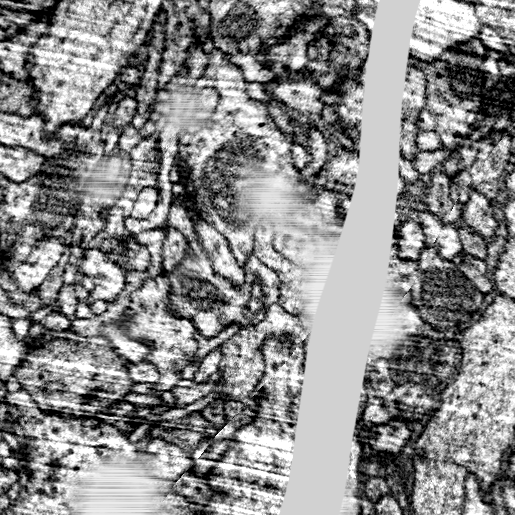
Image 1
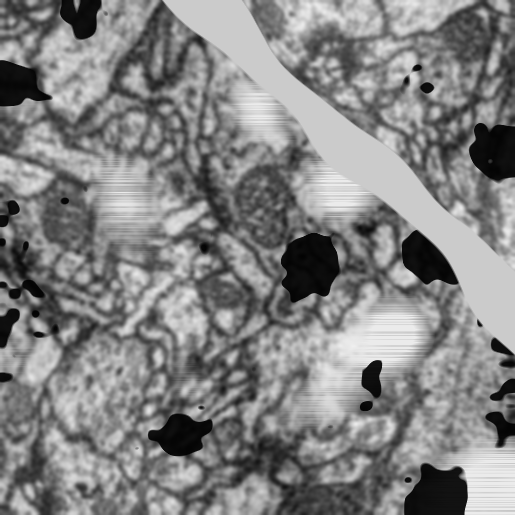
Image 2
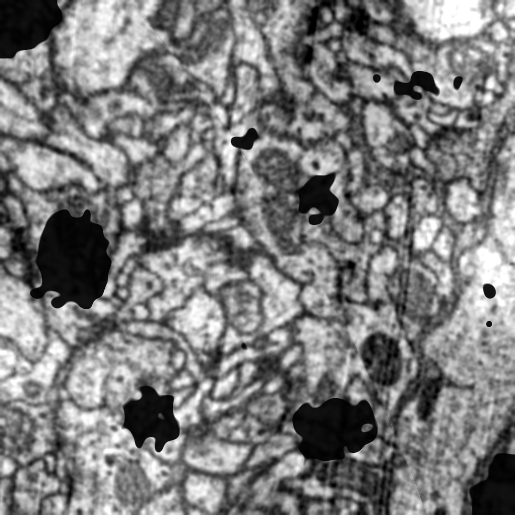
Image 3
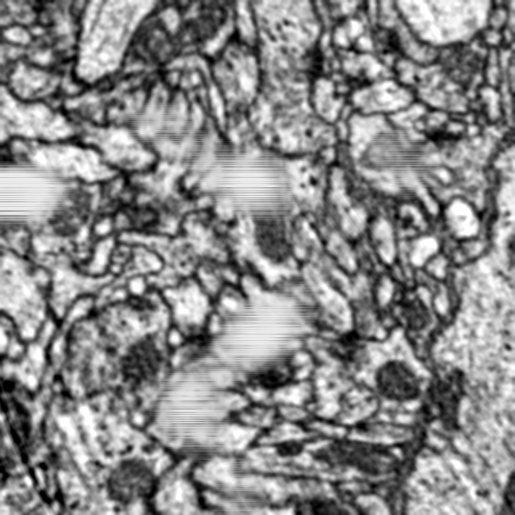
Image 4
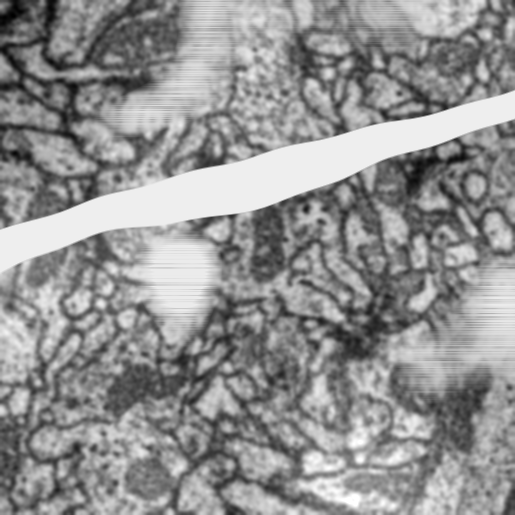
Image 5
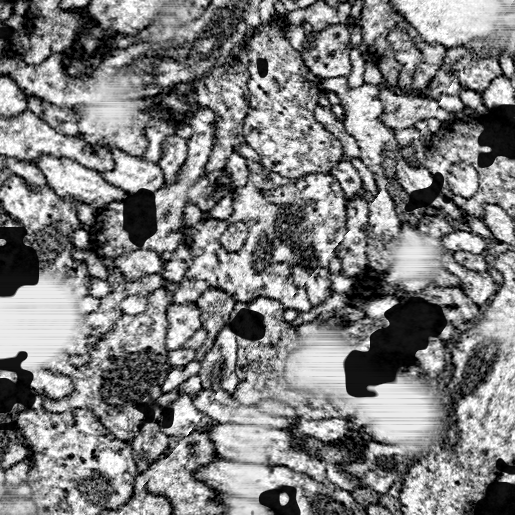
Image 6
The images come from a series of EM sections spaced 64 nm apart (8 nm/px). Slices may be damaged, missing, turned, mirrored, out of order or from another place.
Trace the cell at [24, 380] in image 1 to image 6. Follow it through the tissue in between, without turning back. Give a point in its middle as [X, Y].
[120, 378]

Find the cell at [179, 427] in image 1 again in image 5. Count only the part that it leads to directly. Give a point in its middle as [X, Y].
[259, 464]

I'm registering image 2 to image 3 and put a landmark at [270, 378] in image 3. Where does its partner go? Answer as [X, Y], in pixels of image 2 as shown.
[238, 398]

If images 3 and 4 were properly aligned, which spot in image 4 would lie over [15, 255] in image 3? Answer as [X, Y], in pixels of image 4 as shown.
[12, 234]

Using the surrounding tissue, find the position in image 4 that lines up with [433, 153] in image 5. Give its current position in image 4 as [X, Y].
[437, 128]

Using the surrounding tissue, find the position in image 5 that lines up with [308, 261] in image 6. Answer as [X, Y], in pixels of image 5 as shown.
[351, 258]

